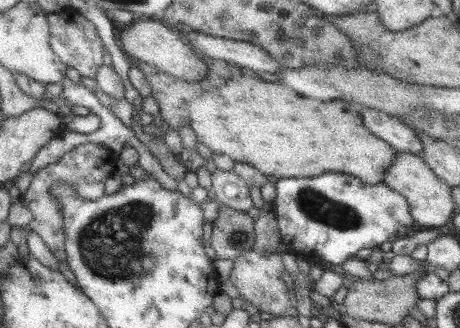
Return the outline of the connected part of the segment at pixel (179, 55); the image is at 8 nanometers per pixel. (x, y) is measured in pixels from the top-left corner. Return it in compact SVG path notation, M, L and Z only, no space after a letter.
M139 21L131 27L125 27L120 33L121 50L127 52L131 57L131 63L143 61L154 65L157 69L175 75L183 81L199 81L206 77L207 64L189 45L185 45L177 37L177 29L172 25L159 23L159 21Z

